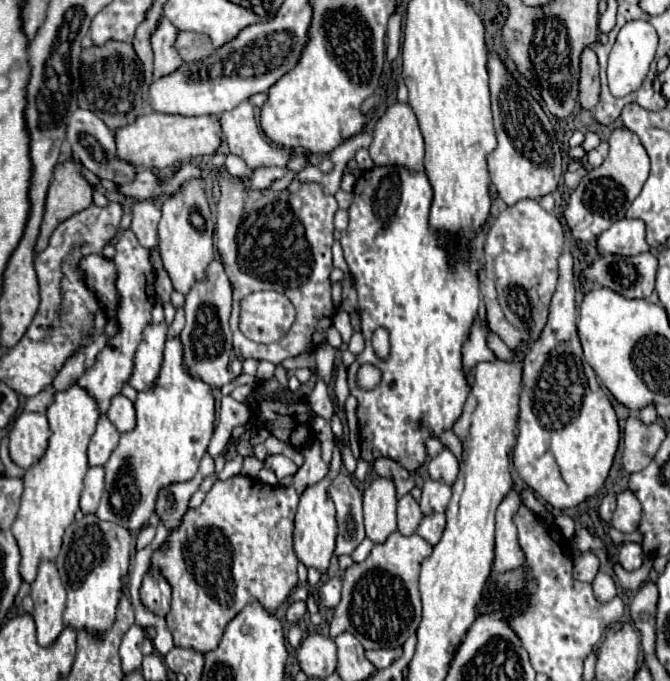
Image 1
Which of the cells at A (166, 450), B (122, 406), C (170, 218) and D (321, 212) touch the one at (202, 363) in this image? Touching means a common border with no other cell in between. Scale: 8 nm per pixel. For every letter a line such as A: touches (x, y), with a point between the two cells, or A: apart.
A: touches (186, 369)
B: apart
C: touches (201, 279)
D: touches (231, 303)

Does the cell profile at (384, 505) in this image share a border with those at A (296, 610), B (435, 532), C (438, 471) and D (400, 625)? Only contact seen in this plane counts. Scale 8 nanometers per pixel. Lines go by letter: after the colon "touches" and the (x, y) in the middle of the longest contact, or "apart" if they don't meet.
A: apart
B: apart
C: apart
D: touches (386, 539)

